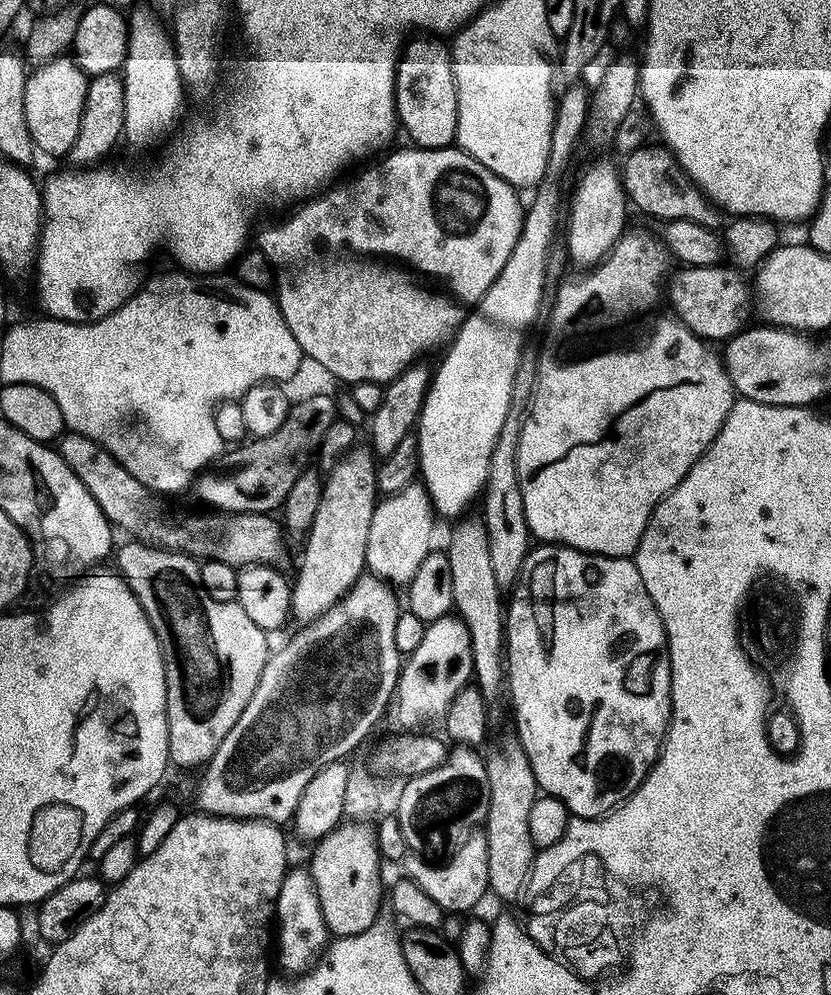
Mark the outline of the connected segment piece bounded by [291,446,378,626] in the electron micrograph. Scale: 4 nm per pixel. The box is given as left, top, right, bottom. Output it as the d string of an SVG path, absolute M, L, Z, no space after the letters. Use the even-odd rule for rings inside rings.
M354 446L331 468L324 480L322 498L318 502L318 510L314 514L314 522L310 526L303 541L304 557L300 560L300 577L292 584L292 616L296 624L303 626L312 624L320 616L326 614L348 591L356 585L356 579L366 572L366 538L370 534L370 518L374 518L374 510L378 503L376 487L377 457L371 447Z

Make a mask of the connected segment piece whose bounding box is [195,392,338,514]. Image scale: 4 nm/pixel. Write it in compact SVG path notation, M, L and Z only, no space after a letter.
M324 392L296 400L286 420L274 434L249 439L225 451L214 466L201 471L195 477L197 498L220 514L275 513L290 494L290 486L294 486L294 482L298 482L300 475L313 463L320 451L322 438L326 438L326 430L330 430L337 419L336 400Z

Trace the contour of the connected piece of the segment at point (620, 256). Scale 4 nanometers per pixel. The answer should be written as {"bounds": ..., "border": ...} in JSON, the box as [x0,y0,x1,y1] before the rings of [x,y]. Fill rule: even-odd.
{"bounds":[516,231,738,557],"border":[[[625,231],[624,235],[603,261],[585,271],[574,274],[556,292],[552,300],[552,313],[548,316],[548,333],[544,336],[544,345],[540,348],[540,361],[536,364],[536,393],[532,396],[532,413],[524,420],[520,428],[520,437],[516,440],[516,465],[518,482],[522,490],[522,506],[526,510],[526,522],[529,533],[537,536],[537,541],[558,544],[565,548],[577,548],[579,552],[594,556],[631,557],[640,545],[642,534],[666,494],[676,491],[676,487],[690,474],[694,462],[714,442],[722,430],[726,418],[738,397],[724,369],[723,359],[715,347],[709,346],[700,337],[695,336],[685,324],[681,324],[675,315],[660,309],[660,287],[665,287],[670,276],[670,257],[668,247],[661,242],[659,235],[648,232]]]}

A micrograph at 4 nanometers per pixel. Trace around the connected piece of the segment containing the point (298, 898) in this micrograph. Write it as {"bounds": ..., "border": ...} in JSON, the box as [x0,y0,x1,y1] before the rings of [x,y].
{"bounds":[276,867,330,974],"border":[[[293,867],[284,876],[276,900],[276,927],[278,926],[278,952],[280,964],[288,974],[303,974],[310,972],[316,961],[324,954],[330,940],[328,927],[322,918],[318,906],[317,892],[313,886],[311,871]]]}

